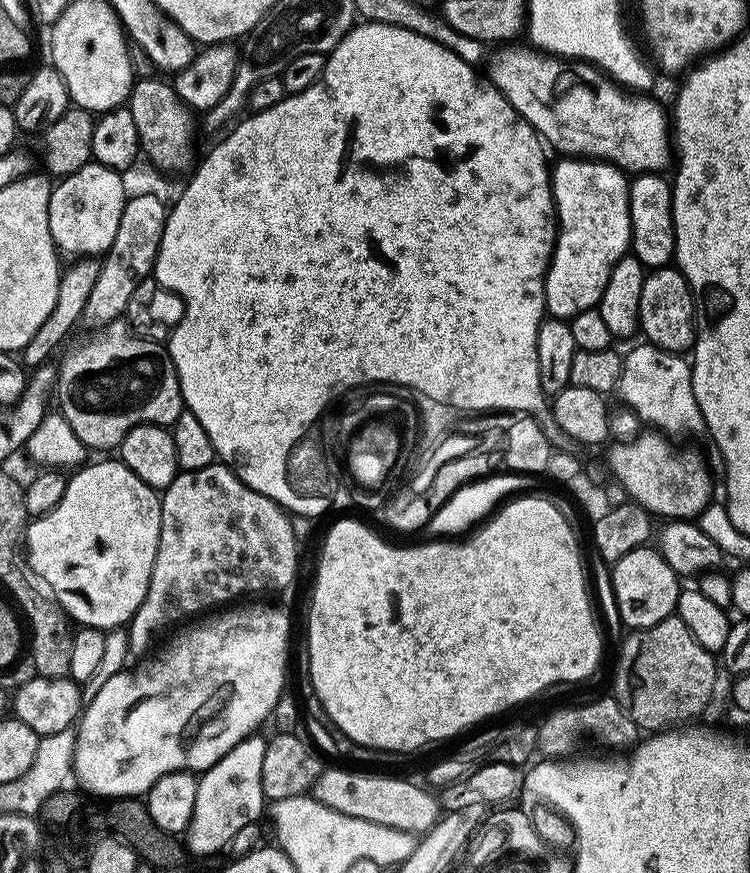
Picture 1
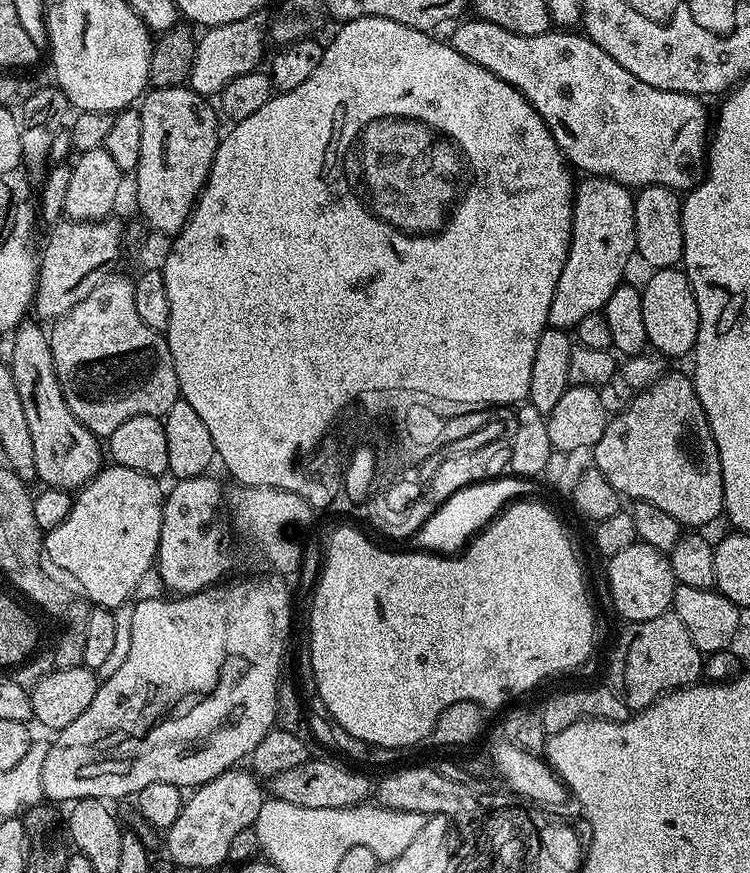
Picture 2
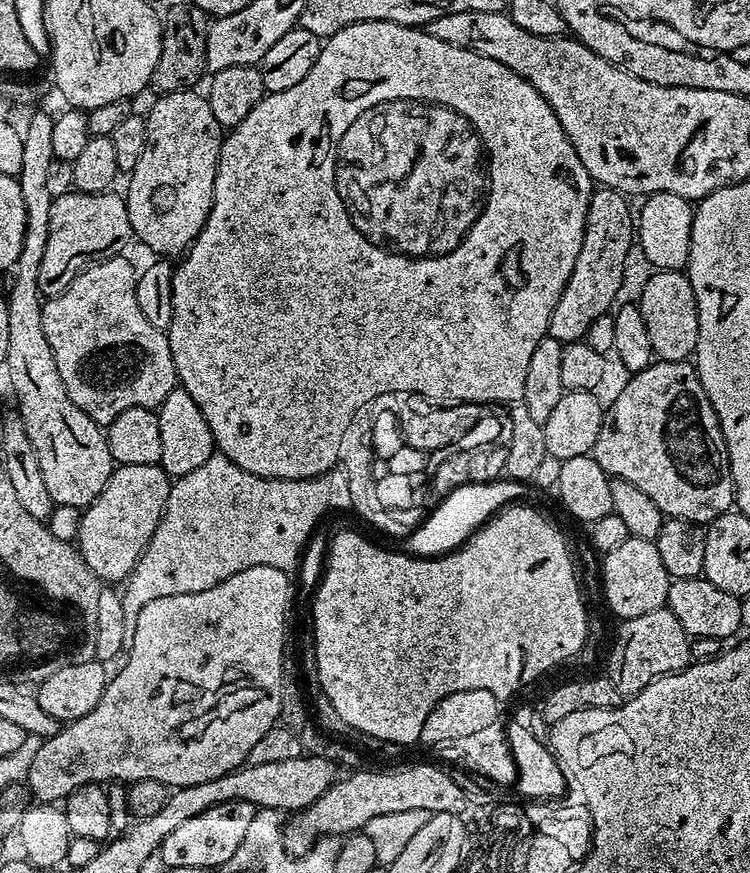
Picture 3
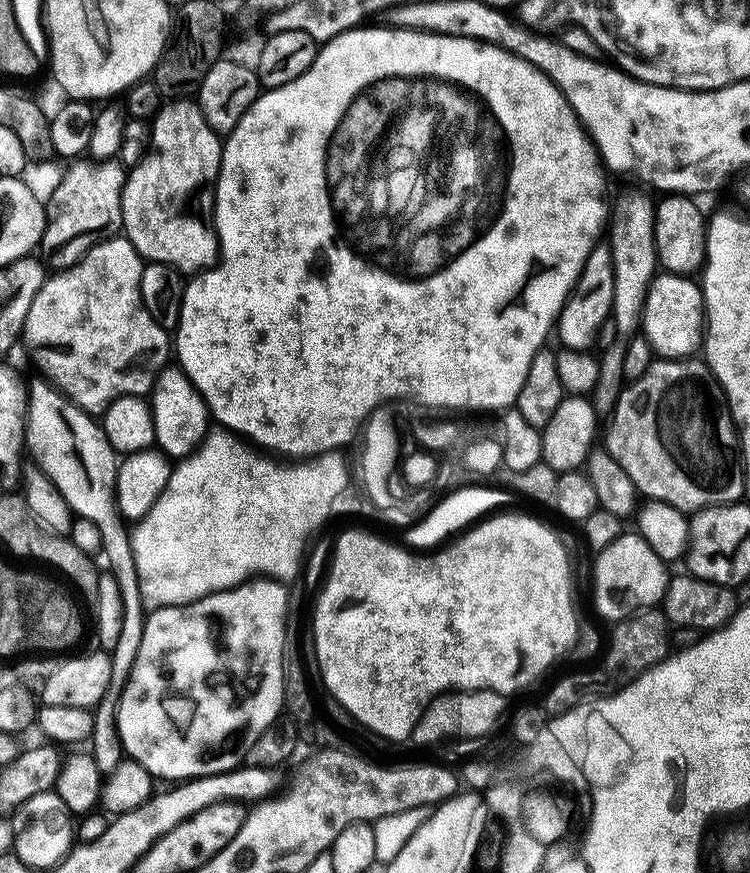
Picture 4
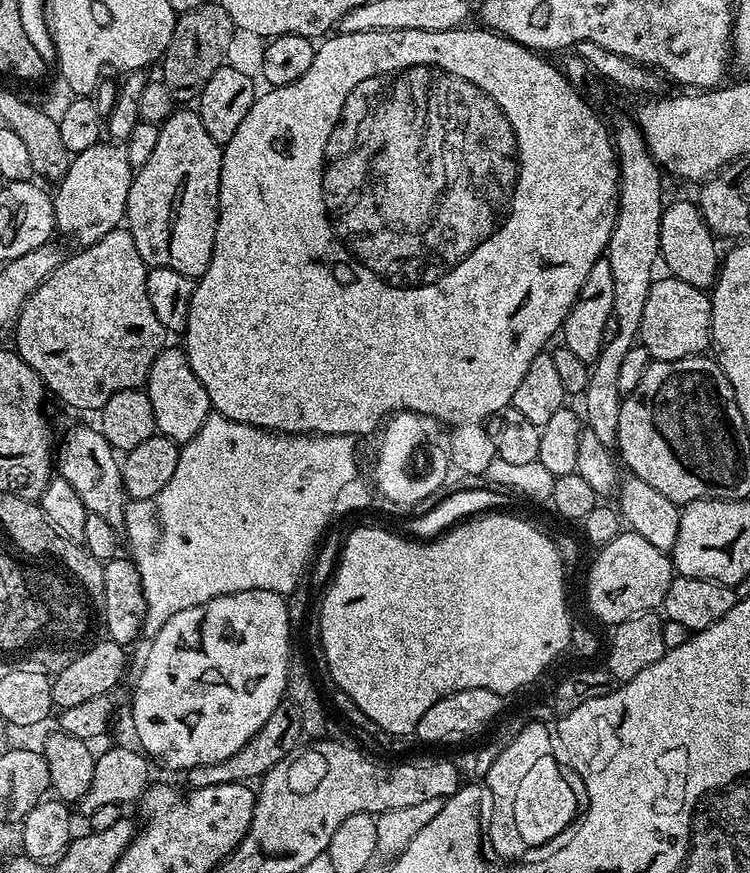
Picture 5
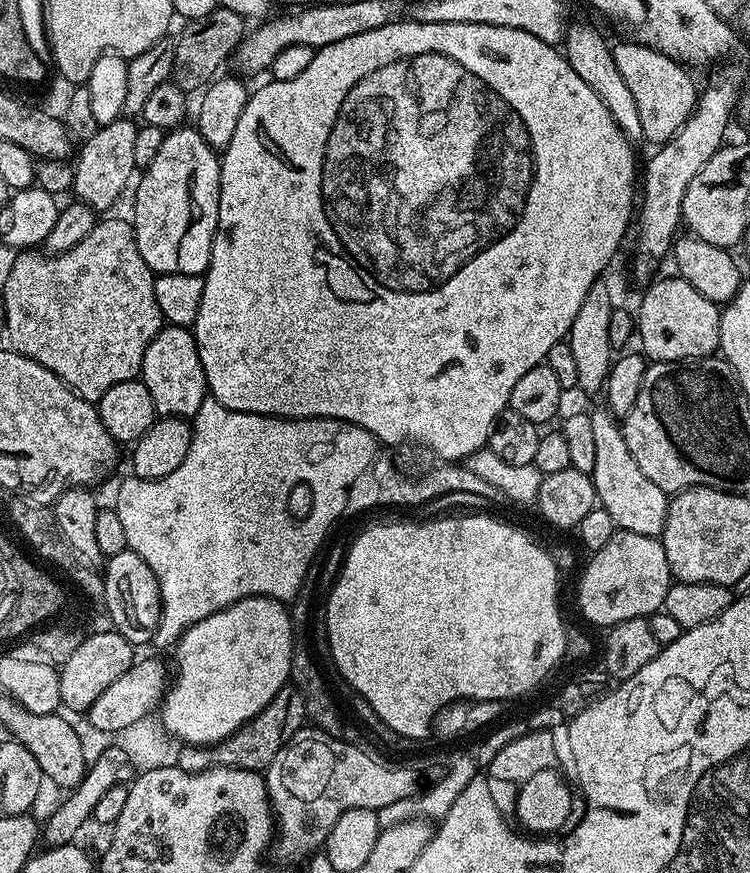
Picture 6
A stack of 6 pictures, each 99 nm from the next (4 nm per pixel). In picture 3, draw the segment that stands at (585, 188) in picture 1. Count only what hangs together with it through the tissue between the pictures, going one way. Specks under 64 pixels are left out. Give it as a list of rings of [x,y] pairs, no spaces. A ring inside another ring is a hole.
[[[600,186],[592,193],[582,250],[578,250],[578,262],[574,262],[574,274],[570,274],[570,282],[566,282],[566,290],[562,290],[562,298],[558,298],[558,306],[554,306],[554,314],[548,323],[548,335],[563,345],[583,340],[590,330],[590,322],[599,316],[609,315],[610,309],[617,303],[616,295],[624,280],[624,263],[628,260],[628,251],[634,248],[634,212],[628,209],[627,202],[625,193],[614,192],[611,188]]]

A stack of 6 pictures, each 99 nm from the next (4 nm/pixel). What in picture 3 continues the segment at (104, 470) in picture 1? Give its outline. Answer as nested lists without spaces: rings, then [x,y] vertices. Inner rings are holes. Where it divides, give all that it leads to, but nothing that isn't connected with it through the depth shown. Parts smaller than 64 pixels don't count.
[[[121,464],[106,482],[102,494],[83,509],[79,517],[78,551],[86,566],[90,566],[101,581],[124,582],[131,577],[148,539],[158,526],[160,515],[164,513],[169,487],[170,477],[159,464]]]

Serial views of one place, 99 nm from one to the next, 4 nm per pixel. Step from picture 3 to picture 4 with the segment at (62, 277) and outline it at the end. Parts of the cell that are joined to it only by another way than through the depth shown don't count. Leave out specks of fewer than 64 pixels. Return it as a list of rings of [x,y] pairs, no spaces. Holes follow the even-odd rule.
[[[115,159],[80,163],[84,162],[73,163],[76,165],[57,182],[52,197],[46,200],[44,237],[40,239],[39,247],[56,248],[52,260],[60,265],[75,261],[93,244],[117,235],[122,228],[120,195],[126,179],[124,165]]]

